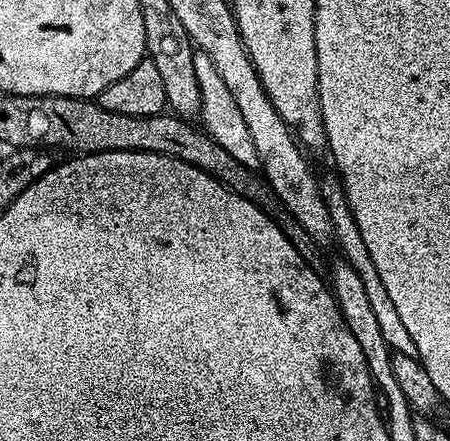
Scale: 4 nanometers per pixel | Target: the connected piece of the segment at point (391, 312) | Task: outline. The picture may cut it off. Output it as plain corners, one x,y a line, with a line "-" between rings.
334,173
326,176
323,174
320,179
320,186
324,197
324,205
328,205
328,213
332,217
334,239
336,243
342,246
342,251
346,254
343,255
345,262
350,263
352,269
356,269
356,273
360,273
360,281
364,281
364,289
368,293
368,302
372,304
376,322
380,324
380,330
384,332
384,341
390,346
391,352
399,351
405,353
407,357
418,357
418,350
412,342
412,336
408,333
408,329
400,317
401,311
396,309
396,305
392,305
392,297
388,297
388,289
384,289
384,281
380,281
380,272
376,270
372,256
368,254
368,248
364,246
364,236
360,234
360,223
356,221
356,217
348,205
346,190
342,187
341,179

